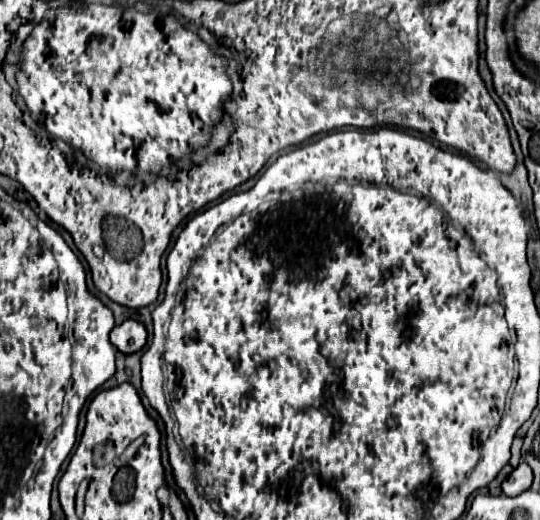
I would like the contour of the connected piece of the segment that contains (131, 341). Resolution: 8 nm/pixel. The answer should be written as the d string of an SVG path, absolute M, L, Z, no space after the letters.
M125 320L123 324L115 326L109 336L111 344L123 352L123 354L133 354L141 350L147 344L147 330L141 322L137 320Z

